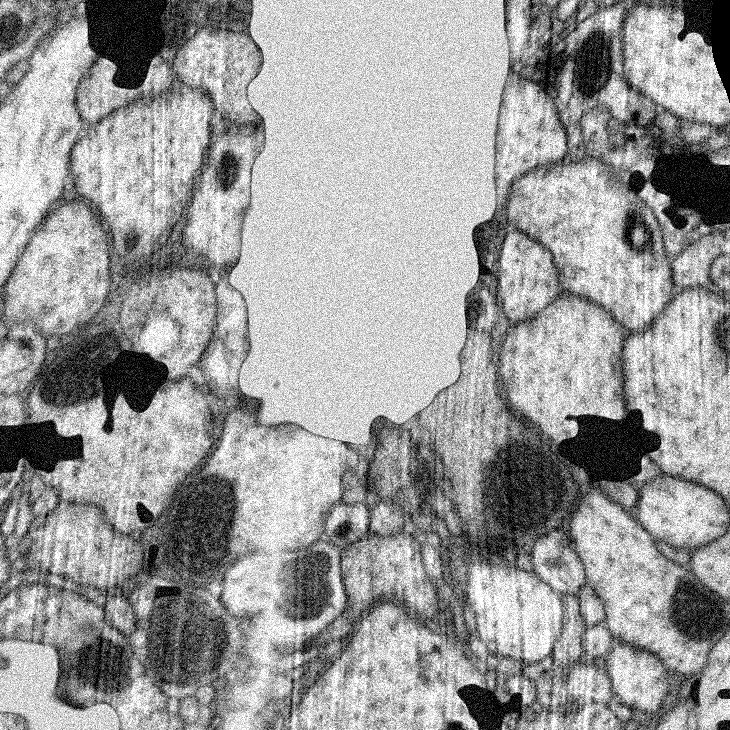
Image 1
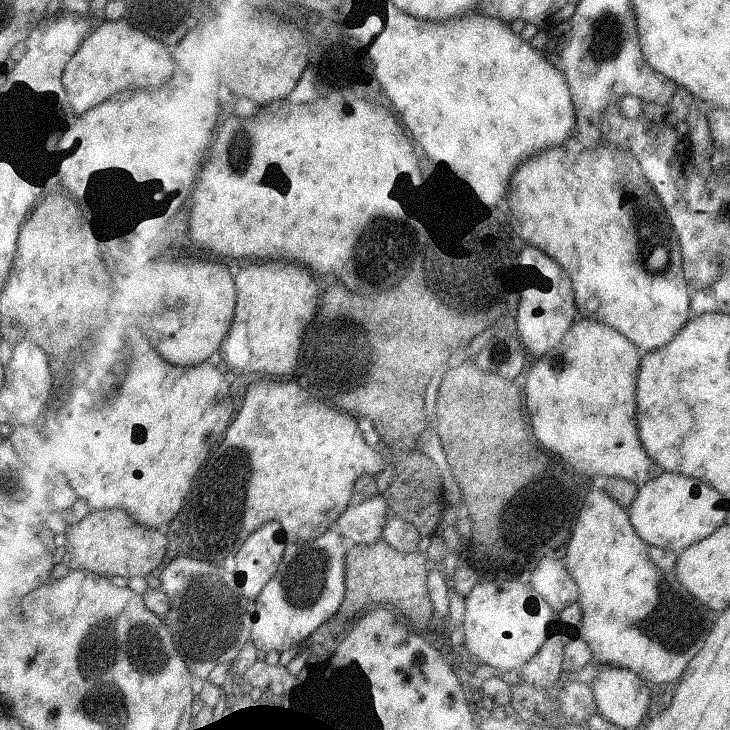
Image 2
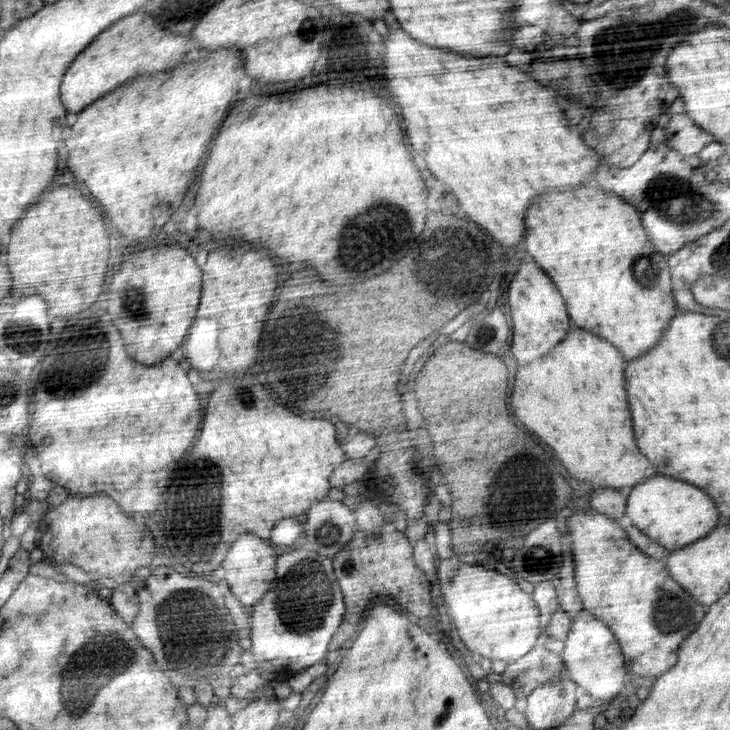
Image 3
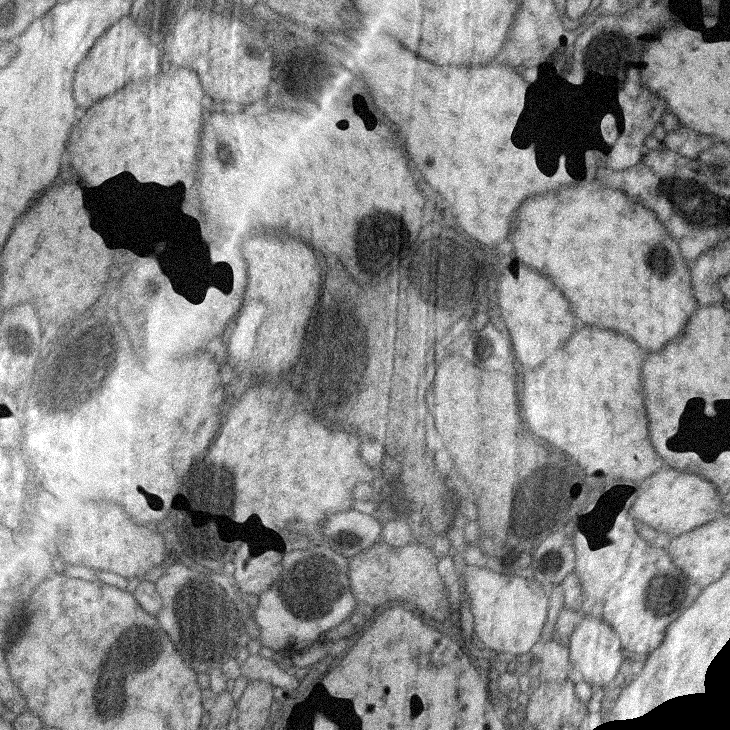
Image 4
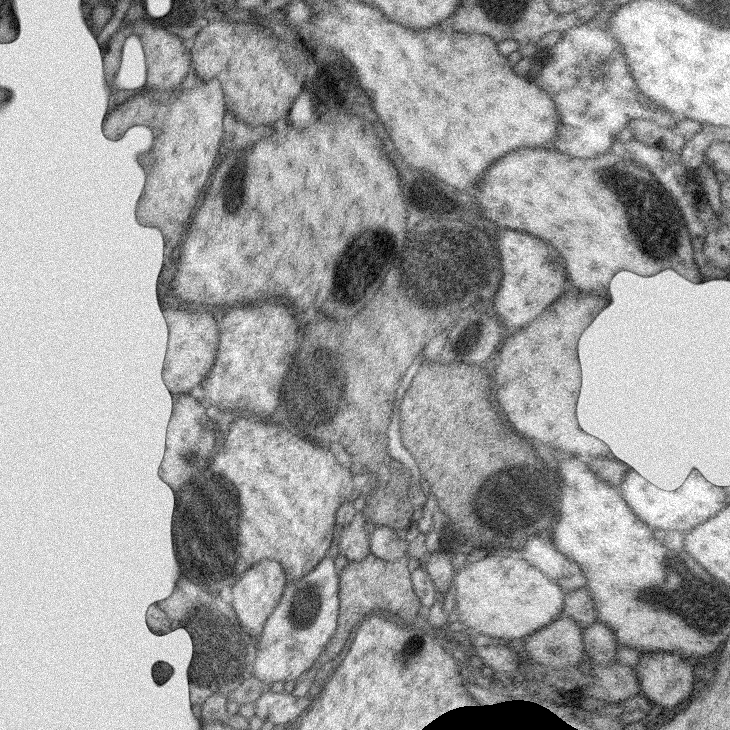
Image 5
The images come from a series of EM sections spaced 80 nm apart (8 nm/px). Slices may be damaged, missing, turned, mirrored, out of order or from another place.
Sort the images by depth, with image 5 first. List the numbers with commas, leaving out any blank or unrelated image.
5, 2, 1, 4, 3

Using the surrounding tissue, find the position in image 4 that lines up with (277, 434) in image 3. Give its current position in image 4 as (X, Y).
(299, 439)

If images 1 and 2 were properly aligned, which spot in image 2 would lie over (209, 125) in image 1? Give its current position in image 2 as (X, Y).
(216, 95)

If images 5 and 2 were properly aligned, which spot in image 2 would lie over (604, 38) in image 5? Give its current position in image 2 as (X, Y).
(609, 5)

